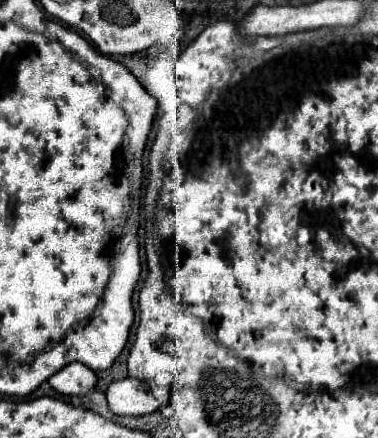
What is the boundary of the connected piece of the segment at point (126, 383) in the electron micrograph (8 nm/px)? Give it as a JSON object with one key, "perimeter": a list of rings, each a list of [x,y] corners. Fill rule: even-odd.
{"perimeter":[[[126,377],[108,385],[106,399],[114,415],[148,415],[170,401],[170,387]]]}

